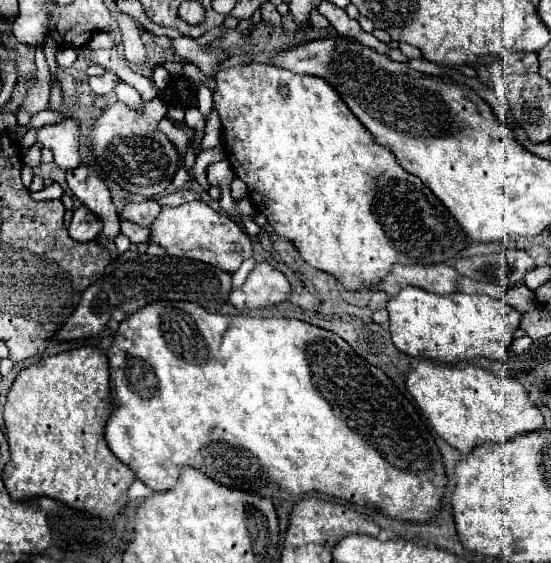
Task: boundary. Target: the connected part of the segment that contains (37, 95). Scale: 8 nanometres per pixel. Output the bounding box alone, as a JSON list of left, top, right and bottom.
[17,43,51,125]

